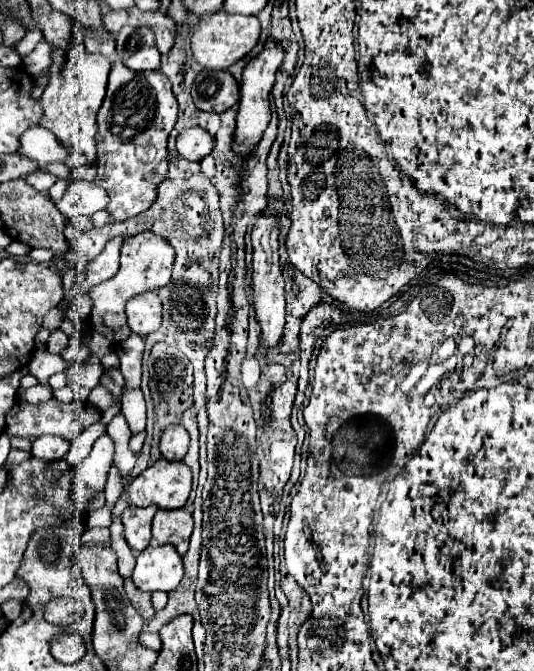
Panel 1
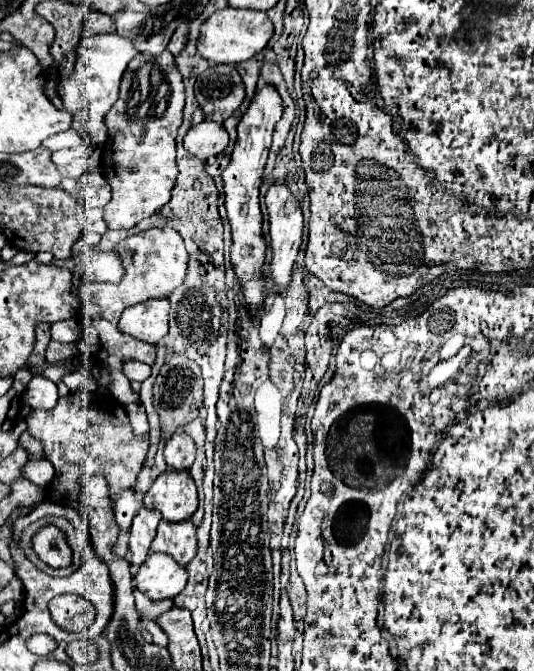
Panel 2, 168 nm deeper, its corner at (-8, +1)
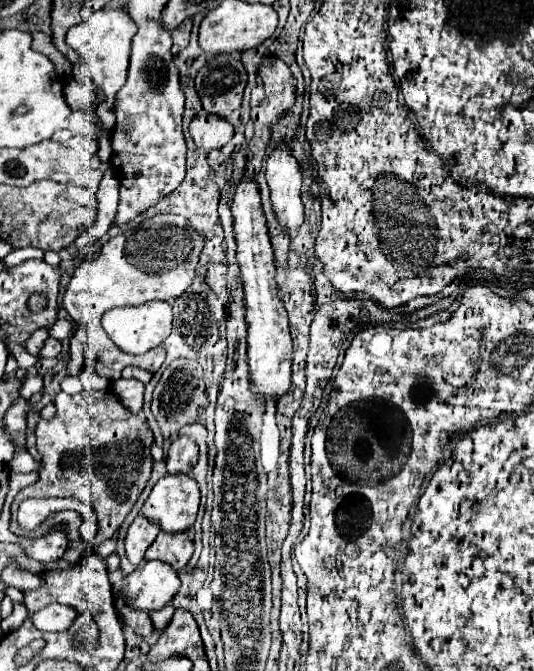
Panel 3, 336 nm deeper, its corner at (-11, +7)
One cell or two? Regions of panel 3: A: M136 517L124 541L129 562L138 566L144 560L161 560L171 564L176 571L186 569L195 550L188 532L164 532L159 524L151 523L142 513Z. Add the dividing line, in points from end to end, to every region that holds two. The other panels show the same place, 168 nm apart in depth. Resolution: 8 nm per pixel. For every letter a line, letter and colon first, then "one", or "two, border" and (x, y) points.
A: two, border (160, 530), (148, 545), (144, 553), (144, 559)

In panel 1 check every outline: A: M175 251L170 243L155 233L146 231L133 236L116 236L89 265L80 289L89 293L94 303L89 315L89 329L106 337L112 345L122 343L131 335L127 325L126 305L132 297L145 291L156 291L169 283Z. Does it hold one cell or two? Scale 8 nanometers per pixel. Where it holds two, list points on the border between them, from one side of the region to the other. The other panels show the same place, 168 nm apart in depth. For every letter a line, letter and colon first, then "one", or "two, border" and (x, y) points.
A: two, border (125, 236), (120, 246), (116, 272), (111, 277), (95, 284), (88, 292)

